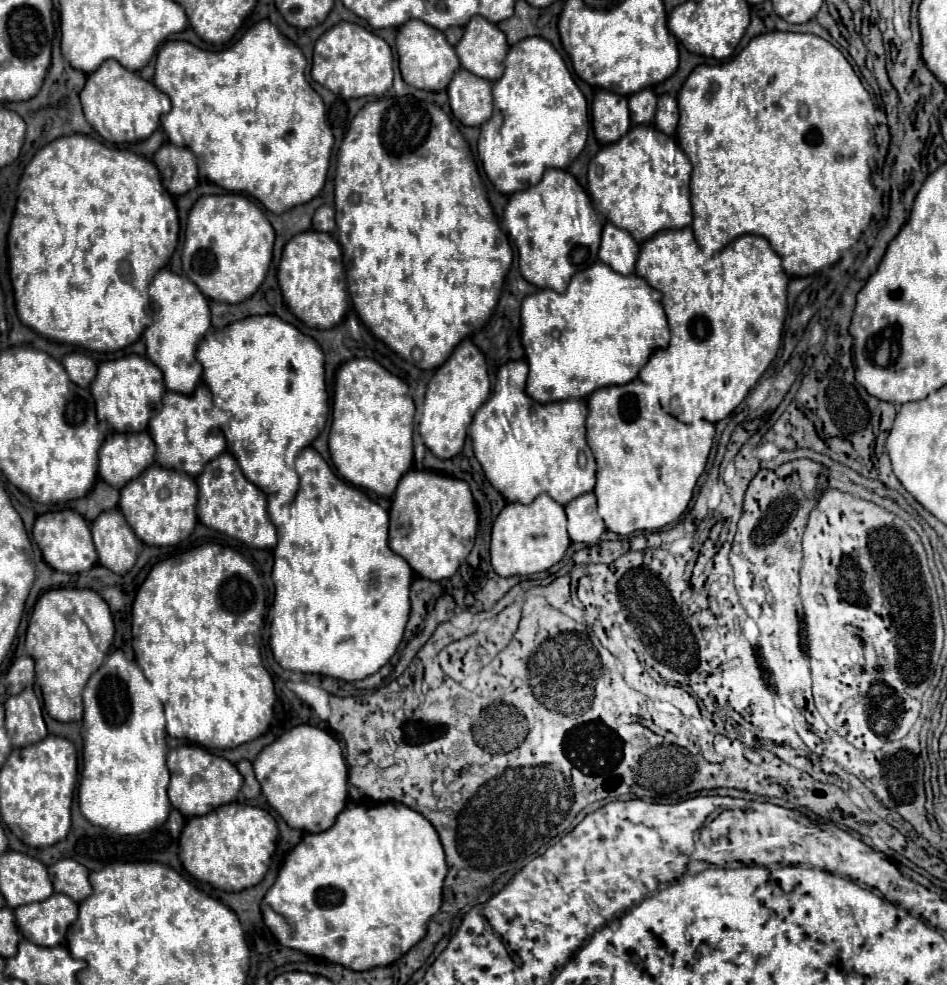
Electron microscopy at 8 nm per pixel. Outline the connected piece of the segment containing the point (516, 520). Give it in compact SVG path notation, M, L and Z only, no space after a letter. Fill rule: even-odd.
M538 496L536 500L532 500L532 504L506 504L498 514L492 526L490 562L498 576L528 576L544 572L560 562L568 546L570 538L566 532L564 506L556 504L556 500L552 500L550 496Z

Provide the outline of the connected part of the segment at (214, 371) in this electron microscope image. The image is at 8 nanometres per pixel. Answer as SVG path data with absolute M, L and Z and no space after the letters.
M250 316L250 318L244 318L240 322L230 324L222 332L216 332L216 334L210 332L202 340L202 344L198 346L196 358L204 366L202 380L204 380L204 384L208 384L208 388L212 392L214 414L220 416L220 428L222 428L222 432L226 436L228 452L232 452L232 456L240 464L240 470L244 472L244 476L248 480L252 480L252 484L256 484L256 488L260 488L264 494L278 494L278 492L294 494L298 490L298 474L294 470L294 460L300 454L300 450L310 446L314 442L314 438L324 430L326 418L328 418L328 394L326 394L326 384L324 384L324 354L322 354L320 346L316 344L316 340L312 340L310 336L304 336L300 330L296 330L292 324L286 324L278 316Z

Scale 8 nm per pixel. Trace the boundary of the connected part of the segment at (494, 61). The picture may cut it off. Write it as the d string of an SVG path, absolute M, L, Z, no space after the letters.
M474 16L464 26L464 36L456 46L462 68L490 82L502 76L506 52L508 42L504 32L482 16Z

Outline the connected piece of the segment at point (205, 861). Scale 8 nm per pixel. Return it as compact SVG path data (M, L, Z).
M232 802L206 816L188 820L180 836L180 862L192 878L208 882L222 892L240 892L264 878L276 850L276 840L278 828L266 810Z

